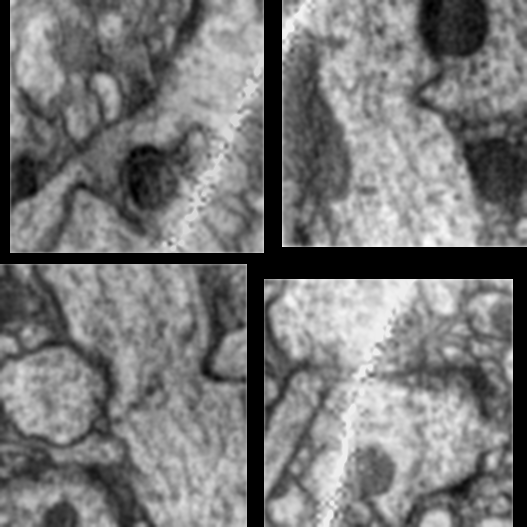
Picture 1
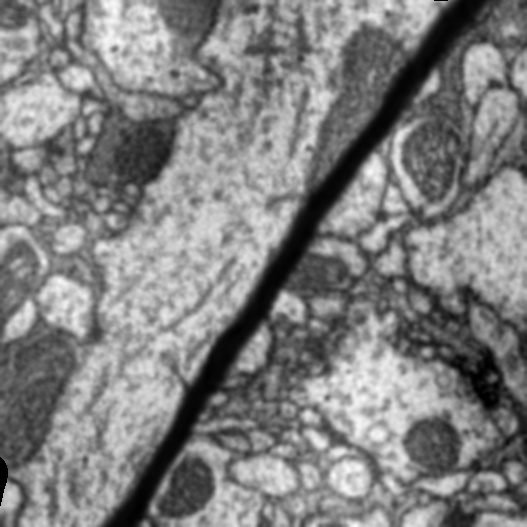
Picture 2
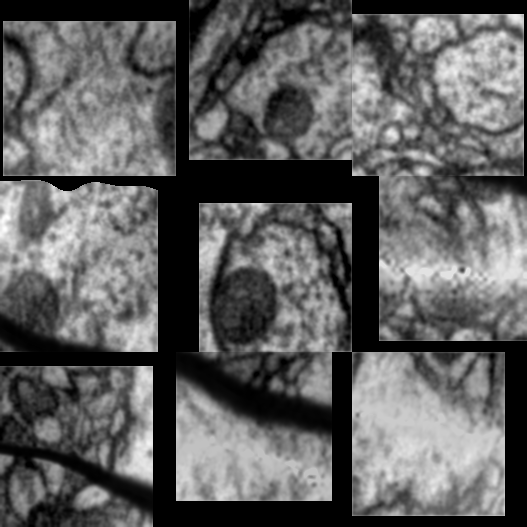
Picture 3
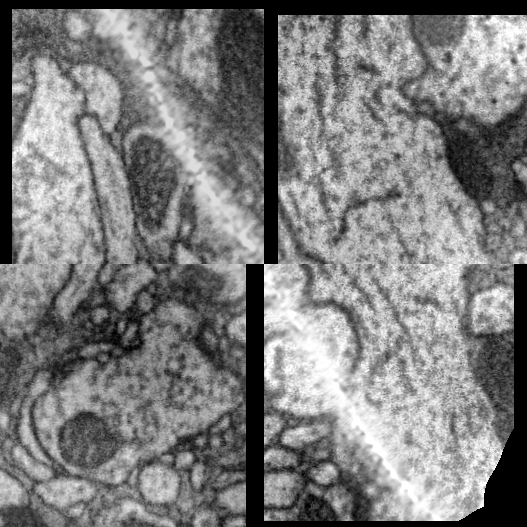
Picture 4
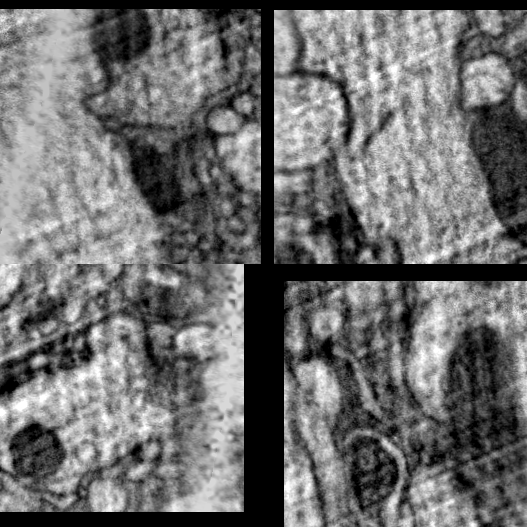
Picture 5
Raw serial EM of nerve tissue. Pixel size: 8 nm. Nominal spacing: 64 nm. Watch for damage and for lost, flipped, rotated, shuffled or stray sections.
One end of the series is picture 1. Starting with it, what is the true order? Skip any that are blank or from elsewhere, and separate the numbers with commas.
1, 3, 2, 5, 4

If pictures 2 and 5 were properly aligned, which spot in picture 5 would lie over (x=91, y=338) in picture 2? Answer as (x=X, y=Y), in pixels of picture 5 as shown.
(x=457, y=111)

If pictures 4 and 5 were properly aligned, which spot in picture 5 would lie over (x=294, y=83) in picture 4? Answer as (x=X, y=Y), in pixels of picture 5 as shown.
(x=526, y=394)

